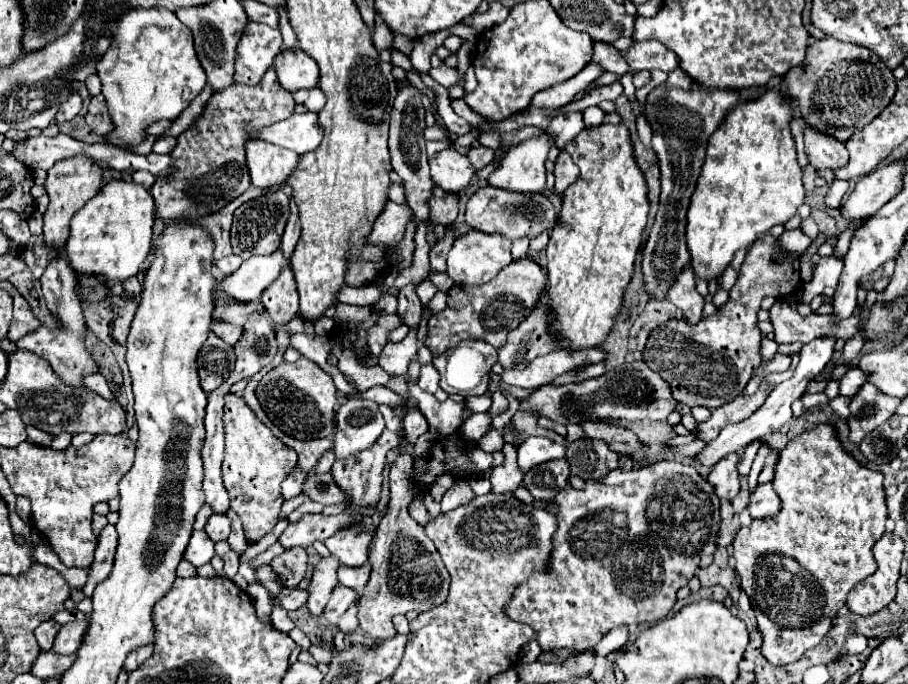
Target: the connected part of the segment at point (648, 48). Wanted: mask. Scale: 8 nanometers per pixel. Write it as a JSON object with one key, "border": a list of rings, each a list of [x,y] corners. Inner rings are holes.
{"border":[[[634,41],[632,47],[624,51],[624,57],[632,71],[660,69],[664,73],[670,73],[678,67],[678,57],[658,41],[644,41],[644,43]]]}

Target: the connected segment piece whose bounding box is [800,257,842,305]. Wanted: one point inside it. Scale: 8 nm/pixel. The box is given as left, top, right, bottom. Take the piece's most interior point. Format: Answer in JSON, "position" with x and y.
{"position":[826,273]}

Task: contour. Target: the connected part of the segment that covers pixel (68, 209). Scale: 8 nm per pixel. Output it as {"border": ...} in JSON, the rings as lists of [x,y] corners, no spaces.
{"border":[[[72,157],[56,163],[48,171],[48,179],[44,183],[46,193],[50,197],[50,205],[44,213],[44,245],[54,253],[64,253],[64,245],[70,233],[70,219],[78,209],[84,207],[102,187],[102,167],[88,157]]]}

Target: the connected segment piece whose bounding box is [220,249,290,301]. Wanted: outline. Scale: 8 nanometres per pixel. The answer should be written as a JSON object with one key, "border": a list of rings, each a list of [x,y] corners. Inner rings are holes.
{"border":[[[278,249],[272,255],[260,255],[244,261],[238,271],[224,277],[220,287],[236,301],[258,301],[262,291],[276,281],[280,271],[286,267],[290,267],[290,261],[284,259]]]}

